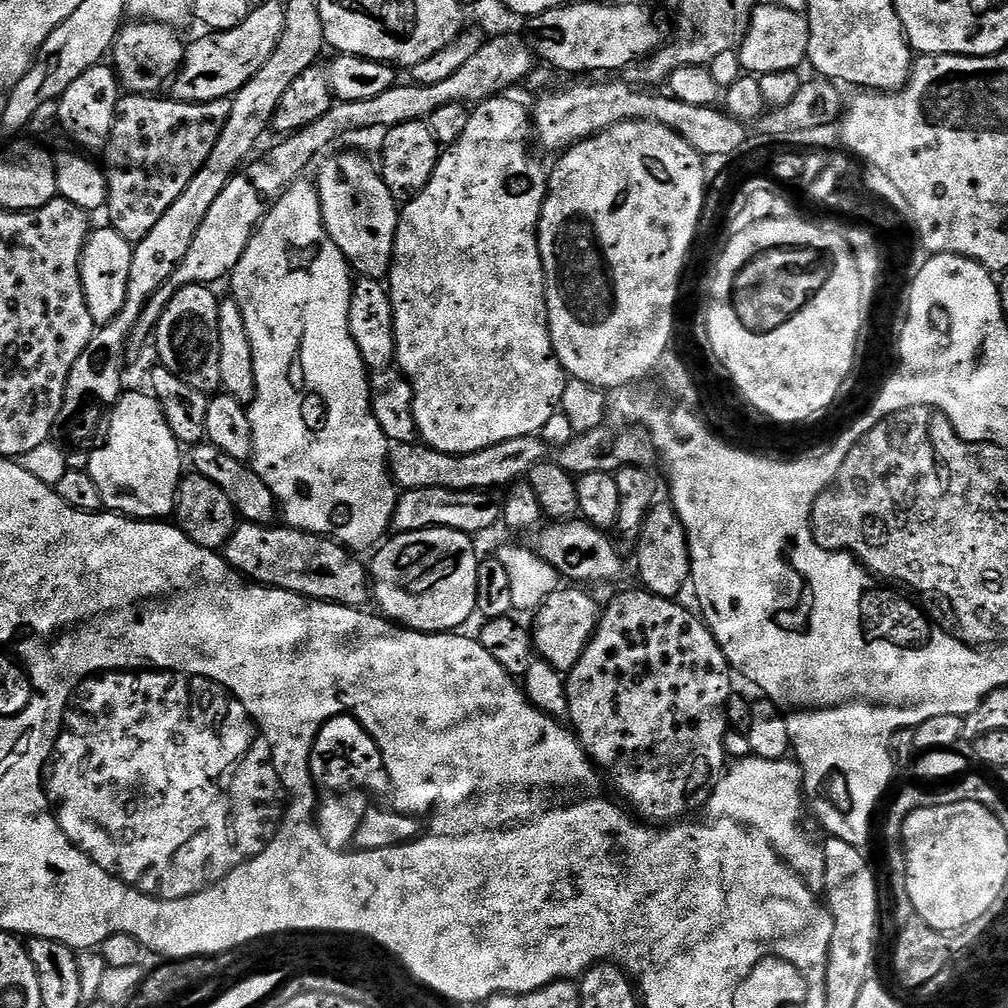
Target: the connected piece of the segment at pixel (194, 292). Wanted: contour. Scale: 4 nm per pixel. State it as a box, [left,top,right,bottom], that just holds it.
[154,284,222,394]

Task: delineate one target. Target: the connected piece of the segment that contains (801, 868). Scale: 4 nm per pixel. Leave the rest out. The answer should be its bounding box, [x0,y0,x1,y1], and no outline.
[708,755,826,890]

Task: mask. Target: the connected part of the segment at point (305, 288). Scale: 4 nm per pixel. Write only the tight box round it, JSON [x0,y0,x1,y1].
[230,178,398,550]

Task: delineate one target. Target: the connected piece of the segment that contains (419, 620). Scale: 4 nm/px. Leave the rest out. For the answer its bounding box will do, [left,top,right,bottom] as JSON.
[370,528,481,634]

